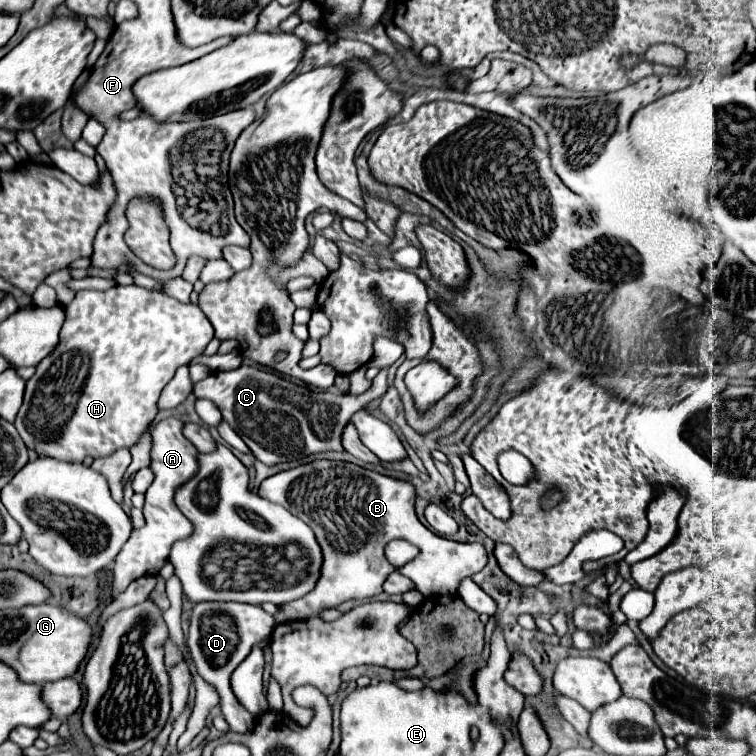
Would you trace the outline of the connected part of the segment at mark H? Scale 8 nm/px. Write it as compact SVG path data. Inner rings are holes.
M115 285L107 291L79 291L75 295L75 299L65 307L65 325L61 329L61 339L57 349L53 349L49 353L49 357L45 357L43 361L39 361L39 365L35 367L35 375L27 381L25 387L25 397L23 397L23 405L17 413L15 419L15 427L21 435L21 439L25 441L25 445L29 449L35 449L39 457L53 457L53 459L61 459L61 461L83 461L85 457L107 457L111 453L115 453L117 449L123 447L133 447L141 433L149 427L149 423L155 419L157 415L157 399L163 391L163 387L173 379L175 371L183 365L189 365L191 359L195 359L197 355L201 355L205 351L205 347L209 345L209 341L213 339L213 325L209 323L209 319L201 313L201 309L193 303L181 303L165 293L157 293L157 291L149 291L143 289L139 285Z

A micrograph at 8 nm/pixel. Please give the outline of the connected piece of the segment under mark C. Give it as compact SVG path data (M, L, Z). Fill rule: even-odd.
M241 365L233 371L215 371L207 379L193 385L197 399L209 399L217 405L223 419L247 443L251 453L265 465L275 465L323 451L343 451L341 433L355 411L369 401L379 399L387 391L387 369L381 369L373 385L363 395L335 395L299 387L275 373L263 371L255 365Z

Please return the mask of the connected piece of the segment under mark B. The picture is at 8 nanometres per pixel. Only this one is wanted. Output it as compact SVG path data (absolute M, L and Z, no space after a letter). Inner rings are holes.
M313 461L313 463L307 463L307 465L277 473L277 475L273 475L273 477L269 477L261 483L259 495L273 501L273 503L283 505L293 515L303 519L315 531L315 537L317 537L317 541L323 549L323 569L321 569L321 579L317 581L317 587L311 593L307 593L303 599L297 599L297 601L291 601L287 605L279 607L279 613L275 615L277 623L317 617L319 611L337 607L343 601L367 599L367 597L375 597L375 595L383 593L385 579L389 577L389 573L395 571L395 567L385 559L383 549L393 539L407 539L407 541L411 541L413 545L417 545L421 549L421 553L411 563L401 567L399 571L405 577L409 577L415 583L417 591L421 591L427 597L429 595L455 595L457 589L459 589L461 579L479 573L487 565L487 553L485 553L481 543L449 541L449 539L429 531L417 519L417 513L415 513L415 487L411 487L411 483L379 475L375 471L363 469L363 467L353 465L353 463Z

